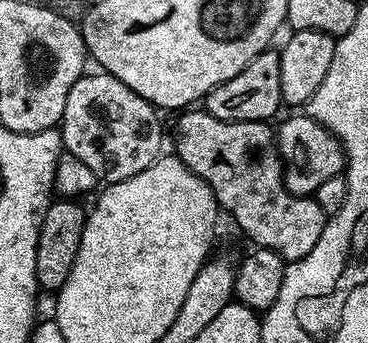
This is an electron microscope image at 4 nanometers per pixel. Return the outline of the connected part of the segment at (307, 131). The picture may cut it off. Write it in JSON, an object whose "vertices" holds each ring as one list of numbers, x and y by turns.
{"vertices":[[294,113,291,119,286,119,282,124,276,127,278,152,284,160,286,187,294,195,313,196,316,189,328,177,336,177,343,174,346,165,346,156,342,149,342,142,331,133,324,125,320,125,308,113]]}

